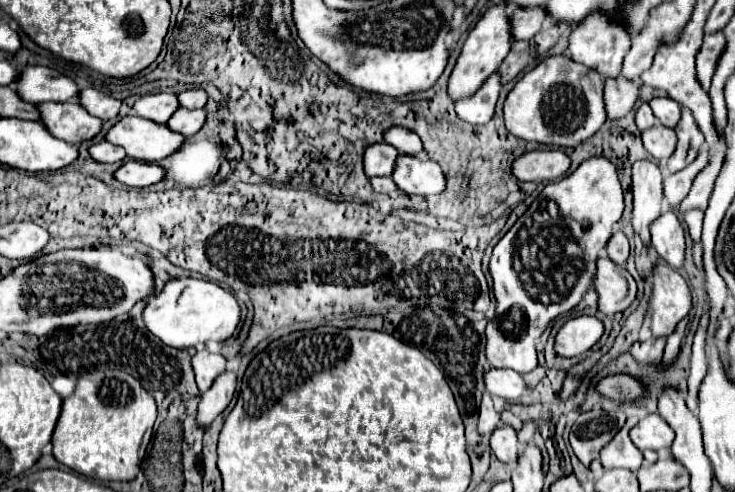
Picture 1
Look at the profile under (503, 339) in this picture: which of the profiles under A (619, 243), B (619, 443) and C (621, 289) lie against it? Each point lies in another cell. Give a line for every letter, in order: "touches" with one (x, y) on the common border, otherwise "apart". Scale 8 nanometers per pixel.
A: touches (608, 239)
B: apart
C: touches (595, 269)

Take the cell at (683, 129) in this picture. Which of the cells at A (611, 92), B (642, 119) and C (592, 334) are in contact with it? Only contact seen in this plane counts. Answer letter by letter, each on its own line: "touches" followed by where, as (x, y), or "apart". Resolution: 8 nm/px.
A: apart
B: apart
C: apart

